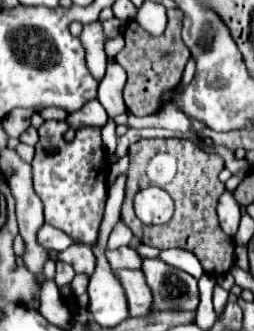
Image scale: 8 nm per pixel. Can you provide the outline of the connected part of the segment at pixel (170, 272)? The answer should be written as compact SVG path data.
M143 260L143 274L153 292L155 310L195 310L199 306L197 280L161 260Z

